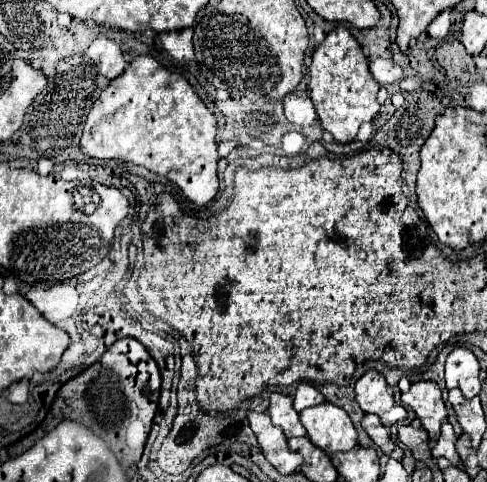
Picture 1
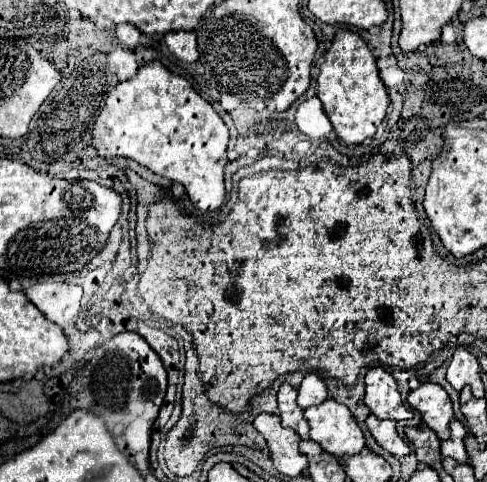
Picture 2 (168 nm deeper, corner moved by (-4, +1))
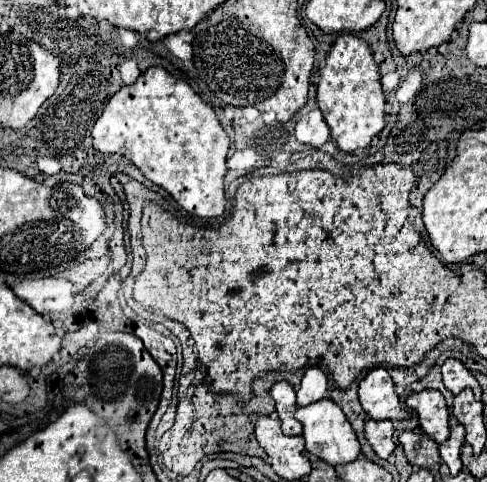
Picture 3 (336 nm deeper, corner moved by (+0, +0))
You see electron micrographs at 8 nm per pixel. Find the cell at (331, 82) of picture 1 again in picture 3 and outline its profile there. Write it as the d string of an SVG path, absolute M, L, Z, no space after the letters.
M339 35L319 73L321 83L317 87L317 105L331 129L331 137L337 141L337 147L349 153L359 147L367 147L385 125L385 95L379 81L381 75L367 43L355 35Z

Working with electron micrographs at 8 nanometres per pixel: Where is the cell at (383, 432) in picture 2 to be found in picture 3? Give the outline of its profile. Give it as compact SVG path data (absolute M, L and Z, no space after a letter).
M375 419L365 421L365 437L381 459L387 459L395 449L393 431L395 429L391 421L375 421Z

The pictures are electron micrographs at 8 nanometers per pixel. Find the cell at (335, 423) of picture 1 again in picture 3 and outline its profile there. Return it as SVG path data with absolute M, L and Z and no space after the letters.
M321 399L313 405L299 407L295 411L295 419L301 421L301 425L303 425L303 437L305 437L305 443L307 443L307 451L317 455L325 463L329 463L329 465L351 463L359 457L361 447L359 447L357 435L351 429L351 425L349 425L345 413L341 411L341 407L337 403L333 403L331 399Z

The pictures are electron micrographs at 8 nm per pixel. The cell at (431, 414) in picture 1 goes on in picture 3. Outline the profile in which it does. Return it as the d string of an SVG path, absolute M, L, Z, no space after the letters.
M423 389L407 397L407 407L415 409L419 415L421 429L437 443L449 439L449 411L445 397L435 389Z

